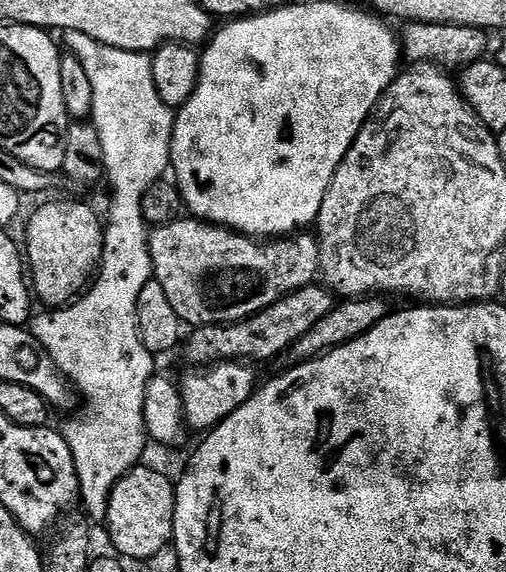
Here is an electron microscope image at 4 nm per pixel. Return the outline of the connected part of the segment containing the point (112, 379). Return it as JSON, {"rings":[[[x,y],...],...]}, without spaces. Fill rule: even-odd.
{"rings":[[[64,31],[63,39],[66,45],[64,48],[77,56],[79,63],[83,63],[83,68],[87,71],[87,79],[91,79],[91,123],[99,131],[99,143],[103,143],[105,177],[113,188],[113,202],[109,205],[109,221],[107,217],[103,225],[105,246],[101,249],[101,263],[95,280],[88,286],[87,292],[72,303],[52,311],[41,311],[45,313],[38,317],[36,314],[31,321],[31,332],[38,346],[49,354],[49,358],[74,390],[80,396],[81,393],[85,396],[85,405],[89,410],[82,417],[73,417],[65,426],[60,426],[59,432],[64,437],[77,468],[80,504],[85,504],[84,512],[90,518],[101,519],[109,506],[109,496],[115,483],[119,483],[119,479],[137,468],[144,458],[141,456],[145,453],[145,445],[147,446],[143,395],[147,383],[155,375],[155,357],[147,351],[147,347],[143,347],[137,330],[137,300],[139,291],[143,291],[143,287],[154,280],[154,275],[149,255],[150,230],[143,219],[141,200],[147,187],[162,180],[170,172],[175,113],[165,106],[163,99],[159,99],[159,91],[155,91],[153,63],[149,53],[132,53],[107,47],[91,39],[91,35],[83,35],[83,31]]]}

